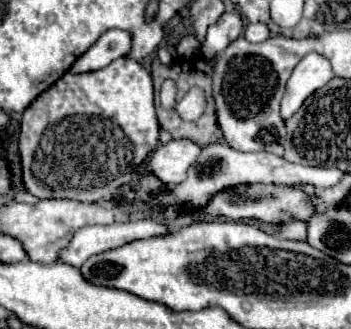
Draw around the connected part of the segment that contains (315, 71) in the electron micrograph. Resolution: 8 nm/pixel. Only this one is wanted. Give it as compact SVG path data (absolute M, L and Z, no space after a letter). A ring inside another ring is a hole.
M307 53L287 81L287 91L281 101L281 117L289 119L313 91L325 87L333 77L331 63L323 55Z

